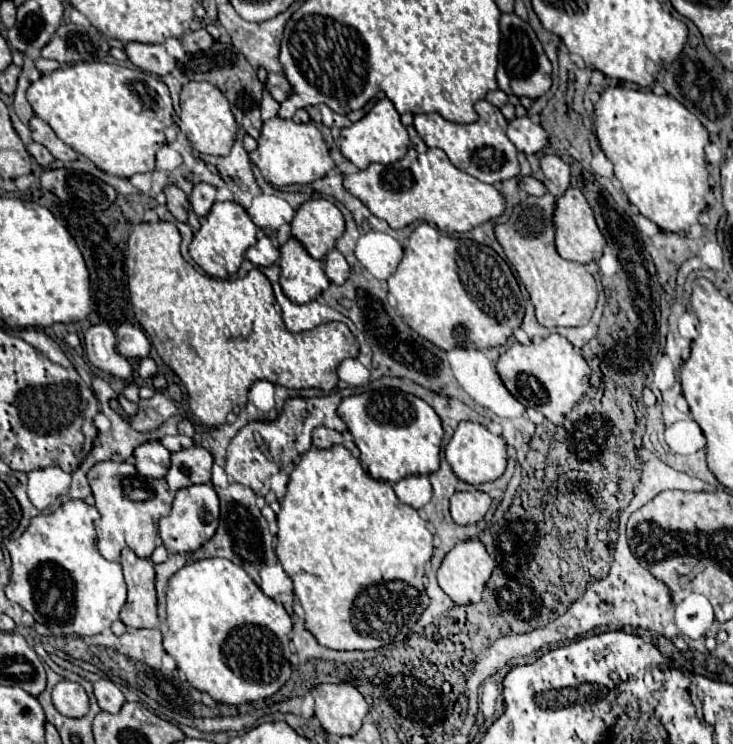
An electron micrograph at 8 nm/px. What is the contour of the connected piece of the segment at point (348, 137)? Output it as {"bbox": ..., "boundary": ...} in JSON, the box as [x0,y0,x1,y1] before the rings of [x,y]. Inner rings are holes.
{"bbox":[339,97,409,169],"boundary":[[[385,97],[375,103],[375,107],[351,127],[341,129],[339,147],[345,159],[355,163],[359,169],[367,169],[371,163],[395,163],[401,161],[409,149],[409,135],[407,129],[399,121],[399,113],[395,111],[393,103]]]}

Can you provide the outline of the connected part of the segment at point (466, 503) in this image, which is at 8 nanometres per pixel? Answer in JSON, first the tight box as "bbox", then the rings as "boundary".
{"bbox":[451,491,493,525],"boundary":[[[459,491],[451,497],[451,517],[457,525],[475,525],[489,511],[493,499],[483,491]]]}

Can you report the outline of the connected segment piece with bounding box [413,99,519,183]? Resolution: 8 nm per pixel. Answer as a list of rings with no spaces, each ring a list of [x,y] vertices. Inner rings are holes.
[[[485,99],[477,101],[475,111],[479,113],[479,119],[475,123],[469,123],[469,125],[451,123],[451,121],[443,119],[439,113],[415,115],[413,125],[415,125],[419,137],[427,143],[427,147],[443,149],[457,169],[477,177],[483,183],[499,183],[499,181],[505,181],[505,179],[519,175],[517,147],[505,135],[507,121],[505,121],[503,113]]]

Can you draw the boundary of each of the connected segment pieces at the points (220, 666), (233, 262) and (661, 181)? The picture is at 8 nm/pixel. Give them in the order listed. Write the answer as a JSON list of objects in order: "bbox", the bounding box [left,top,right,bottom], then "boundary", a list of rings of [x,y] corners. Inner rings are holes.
[{"bbox":[163,559,291,705],"boundary":[[[201,559],[179,569],[167,585],[167,632],[163,647],[185,673],[187,681],[197,689],[209,693],[215,701],[239,705],[273,695],[291,675],[289,663],[289,633],[291,617],[281,603],[267,597],[243,567],[229,559]]]},{"bbox":[189,201,257,277],"boundary":[[[215,201],[211,211],[199,219],[201,227],[193,235],[193,241],[189,243],[189,255],[191,259],[211,277],[229,277],[237,273],[241,261],[245,259],[245,251],[257,241],[257,227],[247,215],[247,211],[235,203],[235,201]]]},{"bbox":[595,87,711,233],"boundary":[[[607,87],[595,103],[595,133],[603,153],[615,167],[615,177],[621,181],[623,191],[639,213],[657,223],[663,231],[689,233],[689,227],[697,223],[701,211],[707,207],[705,195],[711,189],[703,153],[709,143],[709,133],[703,129],[701,121],[669,95],[657,97],[649,91]]]}]

